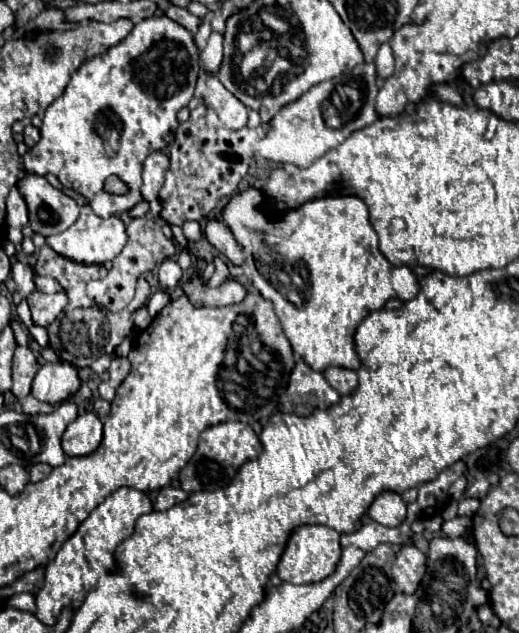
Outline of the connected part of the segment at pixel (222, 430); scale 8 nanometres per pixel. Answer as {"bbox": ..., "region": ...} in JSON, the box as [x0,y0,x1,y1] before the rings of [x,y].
{"bbox":[180,420,262,494],"region":[[[228,420],[228,422],[220,422],[214,426],[208,426],[202,434],[200,434],[200,442],[198,442],[198,450],[196,454],[190,458],[190,462],[180,470],[180,488],[188,494],[188,492],[210,492],[210,490],[218,490],[228,486],[234,476],[238,474],[238,470],[248,462],[254,460],[258,454],[262,452],[260,440],[254,434],[254,430],[238,420]]]}

